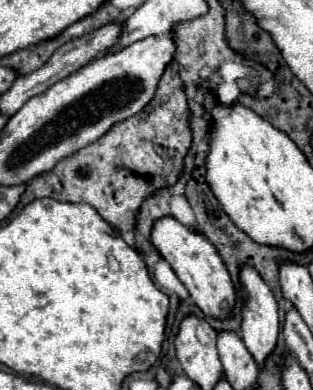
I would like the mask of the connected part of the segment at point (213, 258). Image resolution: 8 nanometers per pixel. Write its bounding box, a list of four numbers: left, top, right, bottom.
[151,216,235,318]

